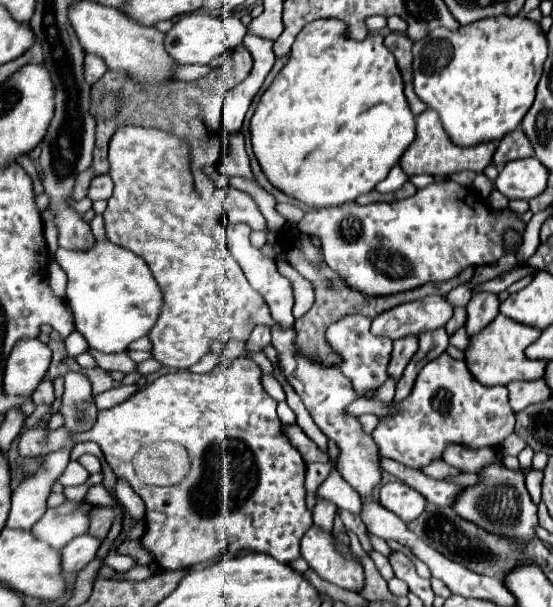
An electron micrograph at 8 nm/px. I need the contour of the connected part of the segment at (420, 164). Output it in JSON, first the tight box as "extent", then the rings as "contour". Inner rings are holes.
{"extent":[400,110,496,176],"contour":[[[424,110],[420,116],[416,116],[416,140],[402,154],[400,168],[408,176],[414,176],[414,174],[450,176],[450,174],[460,172],[460,170],[474,170],[480,174],[492,162],[494,150],[496,150],[496,146],[492,142],[484,142],[484,144],[470,146],[470,148],[460,148],[460,146],[452,144],[448,134],[444,132],[440,120],[438,120],[438,114],[434,110]]]}

